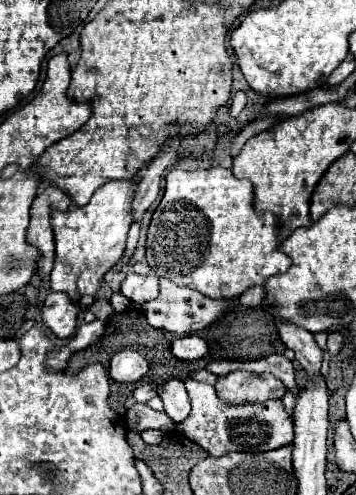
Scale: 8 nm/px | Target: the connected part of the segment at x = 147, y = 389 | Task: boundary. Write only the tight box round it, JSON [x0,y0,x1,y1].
[133,384,157,404]

